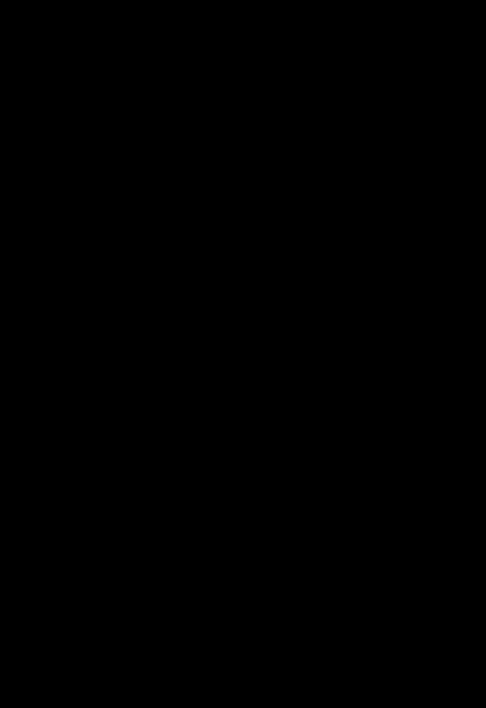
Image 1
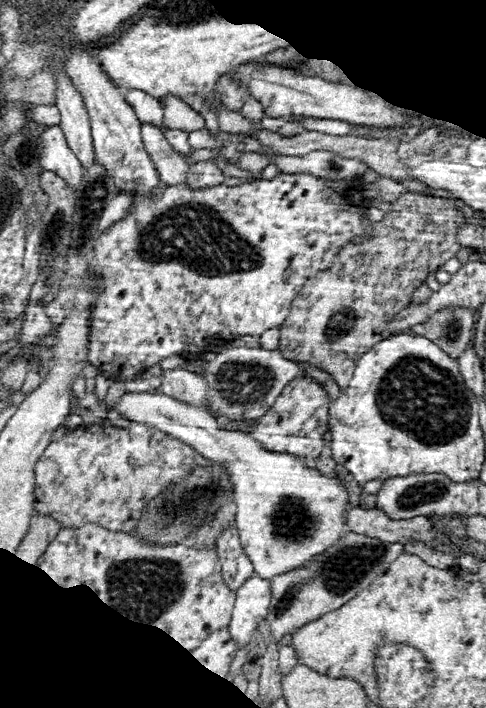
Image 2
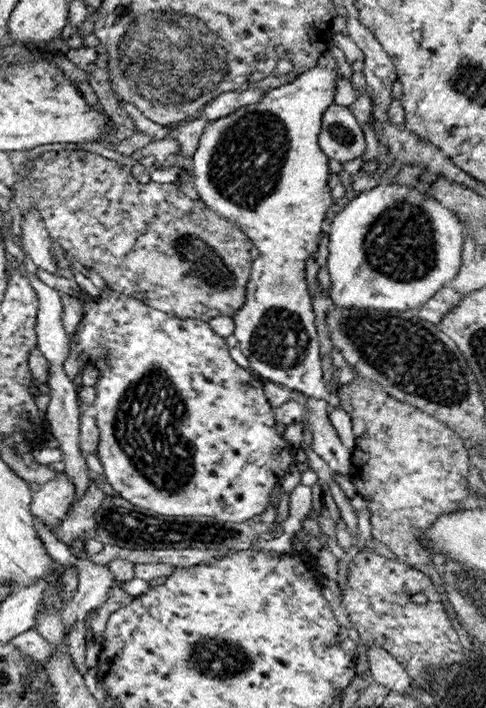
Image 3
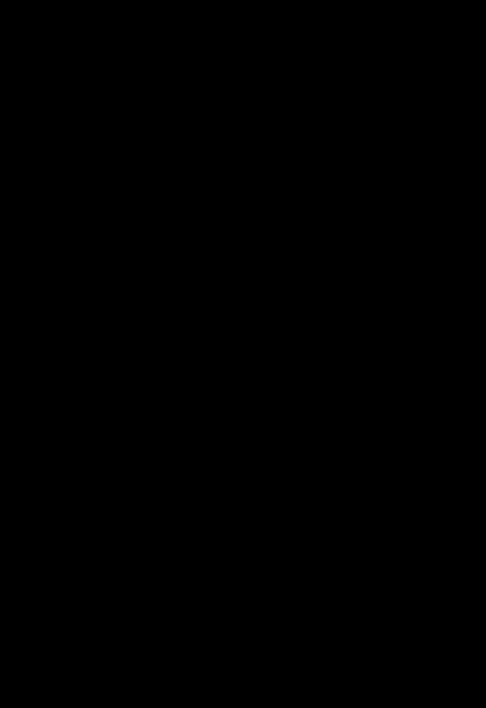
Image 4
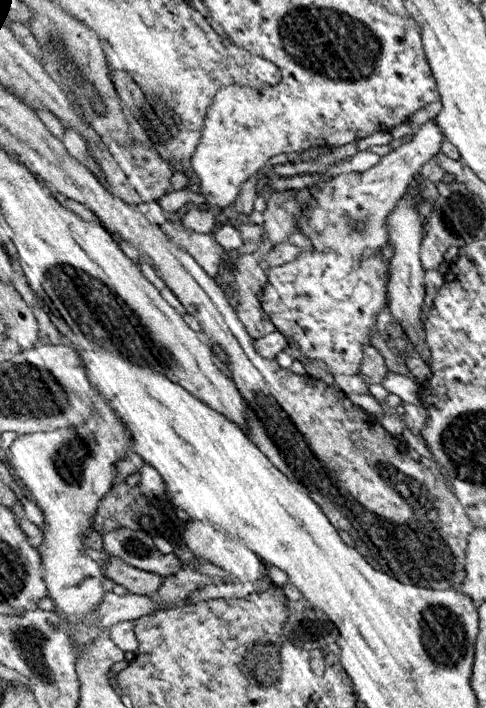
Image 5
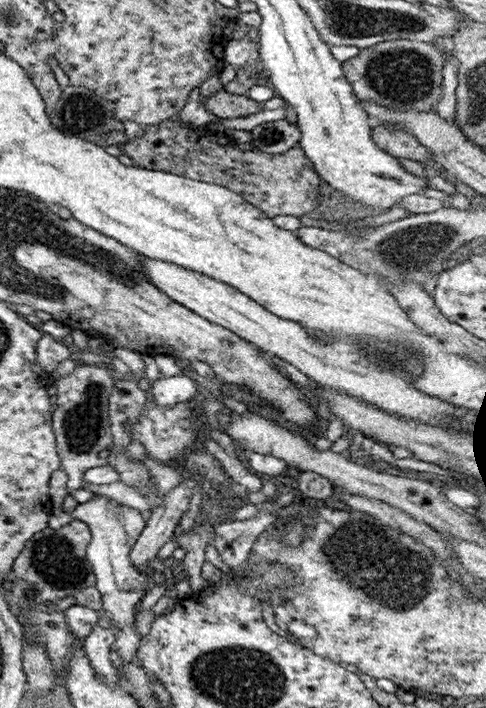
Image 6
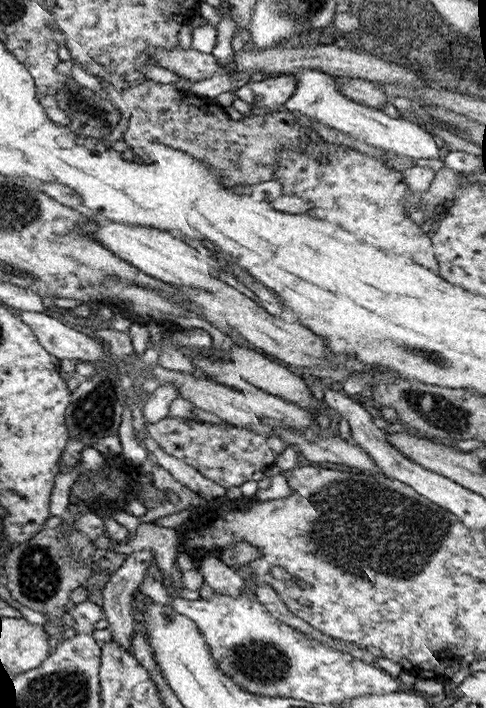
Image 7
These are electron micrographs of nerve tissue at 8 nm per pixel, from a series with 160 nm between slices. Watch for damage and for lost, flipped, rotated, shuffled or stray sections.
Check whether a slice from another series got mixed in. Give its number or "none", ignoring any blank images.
none

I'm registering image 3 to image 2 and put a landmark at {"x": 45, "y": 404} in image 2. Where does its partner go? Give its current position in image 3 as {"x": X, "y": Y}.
{"x": 352, "y": 519}

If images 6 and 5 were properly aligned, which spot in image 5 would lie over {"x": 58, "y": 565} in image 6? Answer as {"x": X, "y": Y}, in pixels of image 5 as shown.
{"x": 462, "y": 206}

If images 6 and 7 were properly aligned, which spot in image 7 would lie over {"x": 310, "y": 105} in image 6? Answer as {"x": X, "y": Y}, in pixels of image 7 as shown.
{"x": 297, "y": 68}

